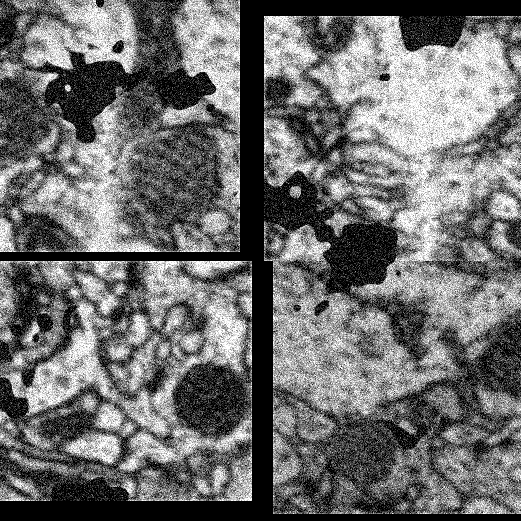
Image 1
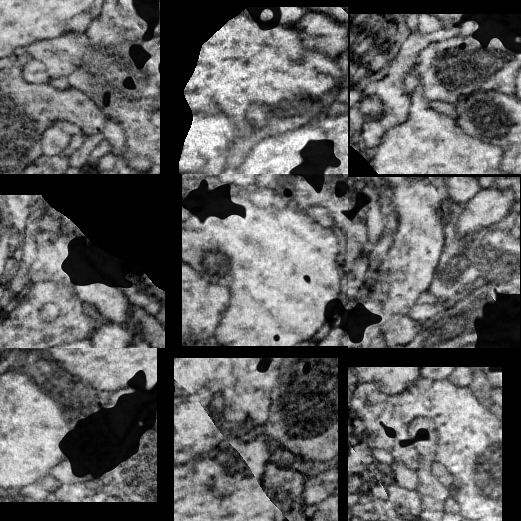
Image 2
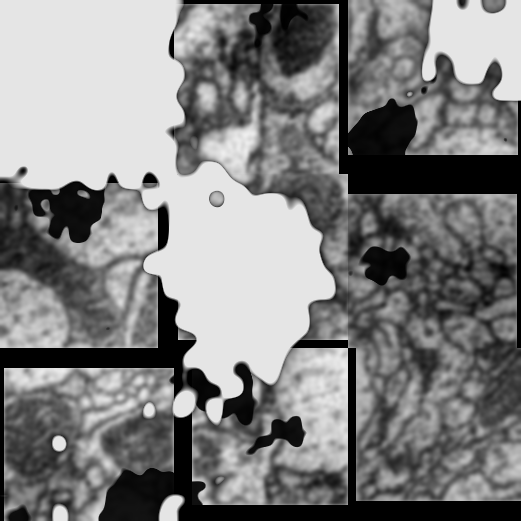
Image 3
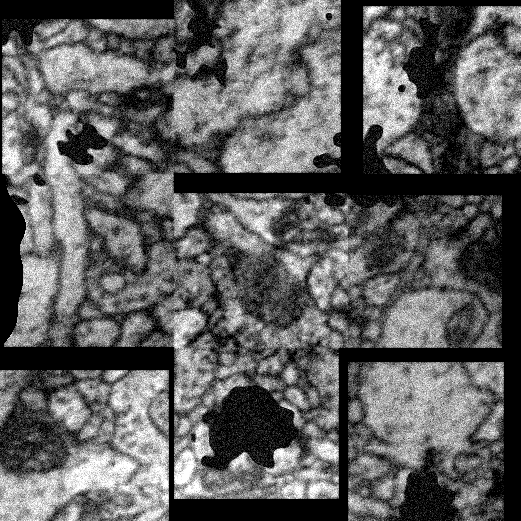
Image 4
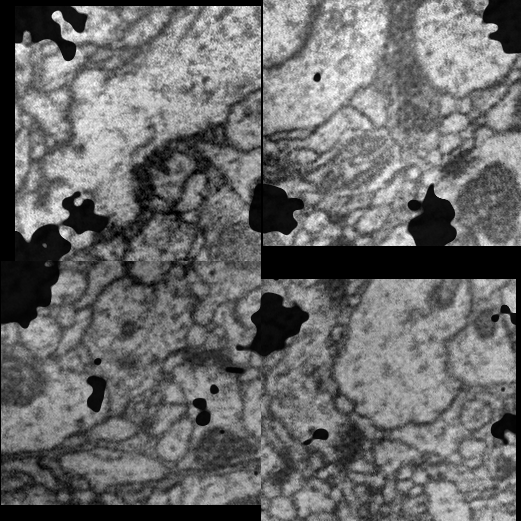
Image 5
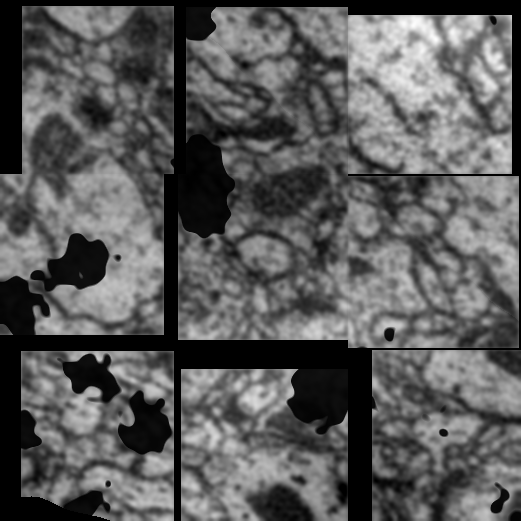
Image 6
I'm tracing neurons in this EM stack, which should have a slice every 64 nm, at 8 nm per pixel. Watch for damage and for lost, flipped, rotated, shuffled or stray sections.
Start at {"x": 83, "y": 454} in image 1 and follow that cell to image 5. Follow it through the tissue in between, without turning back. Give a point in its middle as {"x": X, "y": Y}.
{"x": 101, "y": 467}

